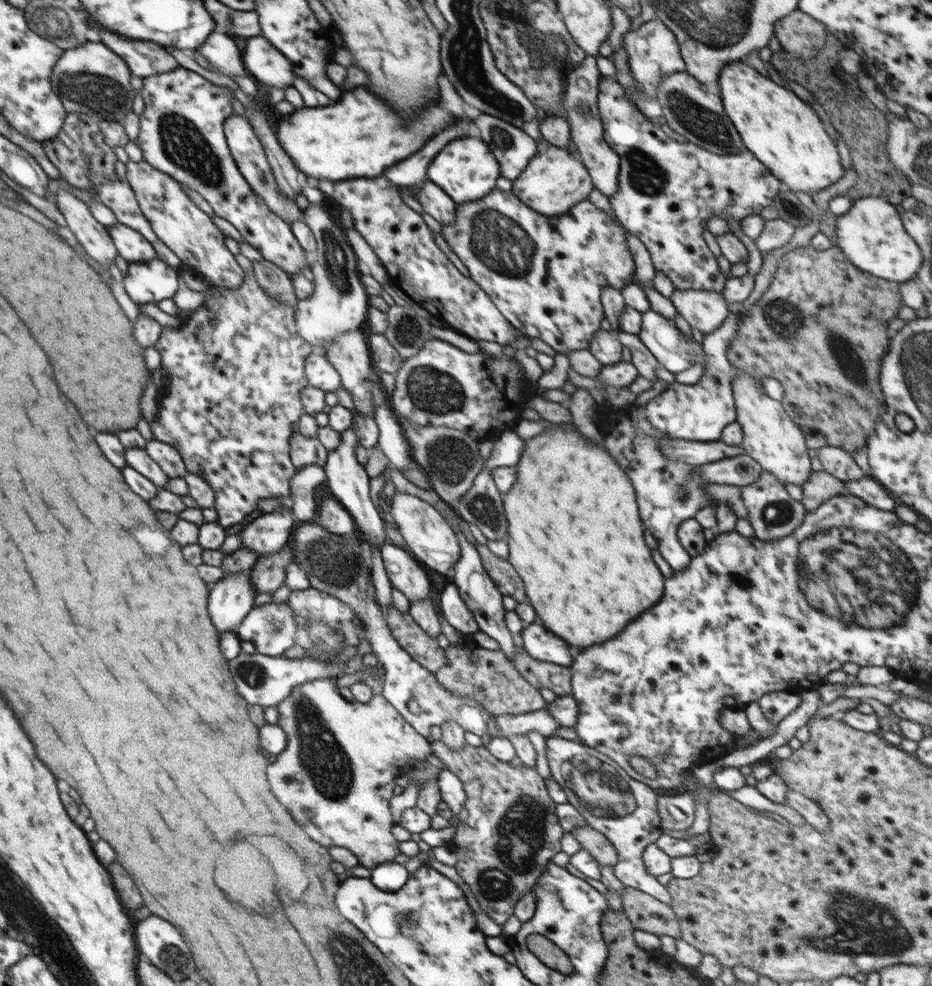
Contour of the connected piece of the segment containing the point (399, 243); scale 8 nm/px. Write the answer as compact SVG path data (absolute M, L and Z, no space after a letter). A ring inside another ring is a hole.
M352 178L336 182L331 201L350 212L353 228L372 247L390 281L428 310L432 317L474 340L506 345L518 339L516 328L512 328L480 285L456 269L434 241L433 232L424 223L421 214L405 204L397 186L392 186L390 180Z

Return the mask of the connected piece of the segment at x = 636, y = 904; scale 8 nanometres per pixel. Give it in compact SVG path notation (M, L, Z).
M630 886L624 887L620 898L623 910L635 929L654 935L681 938L680 920L670 905Z

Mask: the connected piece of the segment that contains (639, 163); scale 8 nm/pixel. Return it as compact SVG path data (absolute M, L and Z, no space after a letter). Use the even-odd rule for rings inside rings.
M602 76L597 97L604 140L619 157L618 188L616 194L609 198L610 209L614 211L617 220L621 221L625 230L644 243L655 271L664 273L676 289L722 291L728 276L720 272L717 258L708 249L702 237L703 226L712 217L741 221L748 216L760 215L763 208L773 205L774 197L780 190L780 180L774 178L750 150L720 156L690 142L675 142L660 127L654 126L654 121L646 117L625 95L625 90L617 79Z

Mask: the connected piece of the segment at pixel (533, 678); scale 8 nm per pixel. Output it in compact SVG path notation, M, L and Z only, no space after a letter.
M521 644L516 645L516 657L513 660L518 673L540 690L548 688L557 697L571 695L571 670L548 662L538 662L526 654Z

